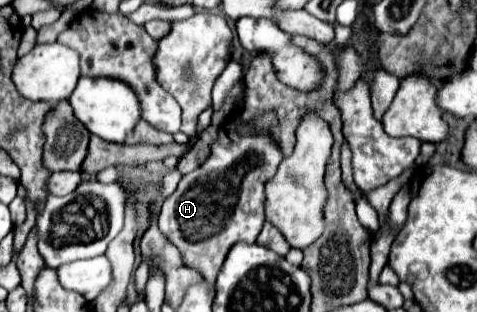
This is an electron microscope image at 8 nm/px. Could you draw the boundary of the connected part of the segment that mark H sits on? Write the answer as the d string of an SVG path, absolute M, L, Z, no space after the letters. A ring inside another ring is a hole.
M239 112L229 116L229 120L225 120L225 124L219 128L217 142L213 142L213 146L211 146L209 158L197 170L193 170L181 178L177 190L163 202L161 214L157 220L159 230L167 236L167 240L171 244L175 244L179 248L183 264L189 264L189 268L195 268L201 276L205 276L205 280L209 284L215 282L217 272L223 266L223 260L235 242L243 240L243 242L253 244L257 240L257 236L265 224L265 184L269 178L275 176L275 172L283 160L283 152L271 132L271 128L277 126L275 112L257 114L251 120L253 134L249 134L249 136L237 132L239 124L243 124L239 118Z

